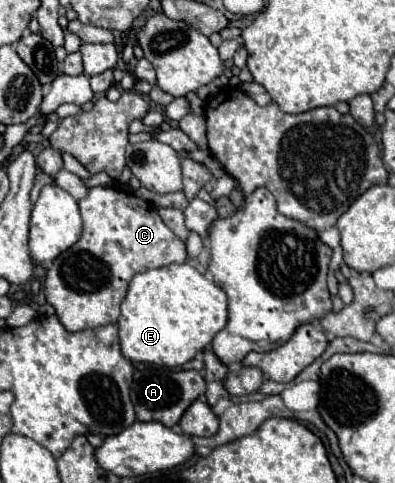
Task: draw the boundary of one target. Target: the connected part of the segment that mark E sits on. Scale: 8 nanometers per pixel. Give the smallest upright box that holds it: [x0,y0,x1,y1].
[118,262,228,366]

